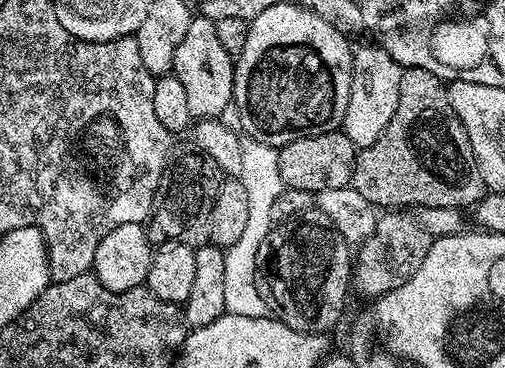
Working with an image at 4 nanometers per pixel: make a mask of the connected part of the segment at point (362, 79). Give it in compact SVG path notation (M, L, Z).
M378 45L354 48L351 57L351 88L349 89L349 105L345 109L342 132L353 141L356 149L373 145L381 133L385 133L385 125L393 121L393 112L397 109L397 97L404 68L385 49Z

